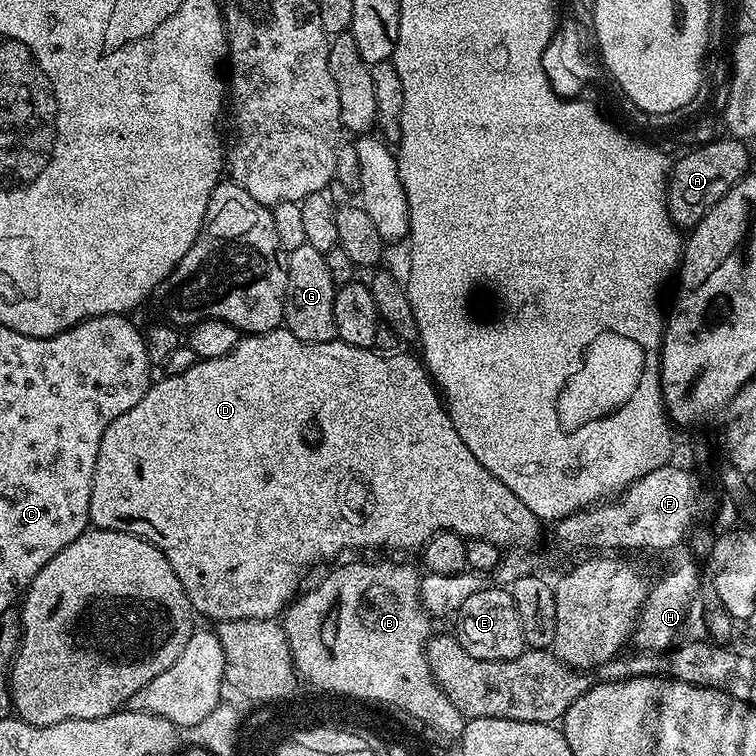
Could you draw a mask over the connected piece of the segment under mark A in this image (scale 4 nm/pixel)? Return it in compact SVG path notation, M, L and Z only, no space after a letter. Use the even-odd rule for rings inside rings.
M717 138L708 144L693 147L668 173L668 213L681 230L691 230L709 210L739 181L748 168L748 152L735 138Z

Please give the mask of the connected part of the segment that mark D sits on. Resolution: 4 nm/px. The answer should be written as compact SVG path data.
M281 326L274 329L273 332L257 332L245 335L234 346L234 350L230 350L230 354L222 354L222 358L197 359L196 364L190 366L190 370L173 376L165 375L164 380L158 381L157 384L155 381L146 390L146 394L142 394L142 399L139 400L138 406L130 406L130 410L126 414L114 418L114 422L110 422L110 426L106 426L106 434L102 434L98 458L96 459L96 469L92 479L92 493L90 494L90 514L88 518L91 527L105 528L115 532L133 532L136 536L143 536L145 540L150 541L158 550L162 550L162 554L166 554L170 566L174 566L174 574L178 574L178 582L182 582L182 586L190 598L193 613L200 615L201 612L206 619L212 620L208 622L270 620L279 617L301 591L302 583L300 584L300 579L307 574L308 567L311 564L316 564L319 560L333 559L332 561L335 561L340 558L335 558L335 556L340 556L343 552L356 552L359 548L389 548L392 551L389 553L404 554L400 552L412 552L415 548L416 551L423 549L424 545L428 543L428 539L436 532L453 532L468 540L494 542L502 550L508 547L524 548L528 546L526 544L534 543L540 528L542 528L542 521L530 510L530 506L526 506L526 502L522 502L522 498L518 498L518 494L514 494L514 490L509 490L507 486L502 486L502 482L498 482L498 478L494 478L494 474L490 474L490 470L486 470L486 466L480 461L479 456L474 455L472 448L466 446L466 442L462 442L462 438L458 438L458 430L454 430L454 422L450 422L445 401L442 399L436 385L432 383L432 377L428 375L428 370L423 363L415 355L413 355L414 357L400 355L385 354L372 348L350 346L339 338L330 342L322 342L321 344L307 344L298 338L294 338L292 332Z

